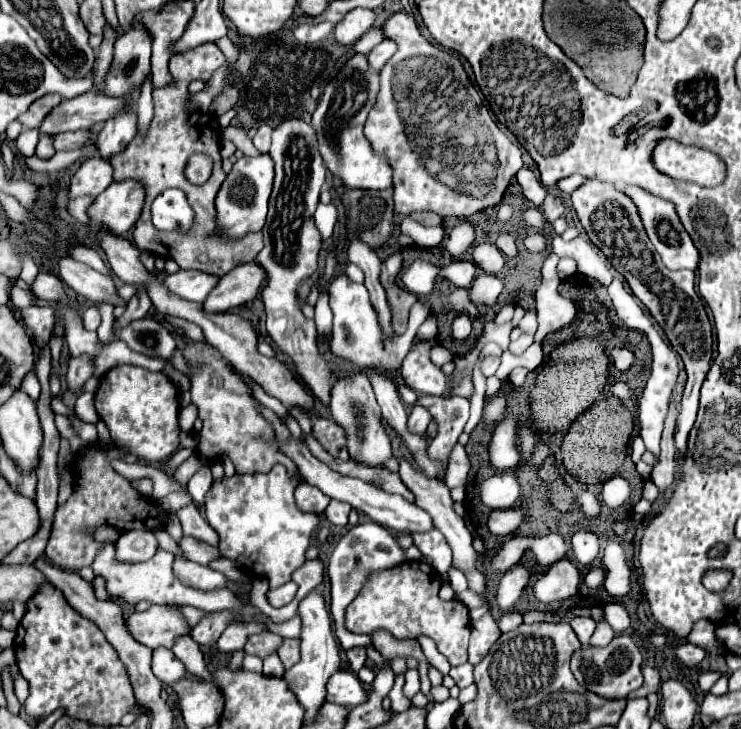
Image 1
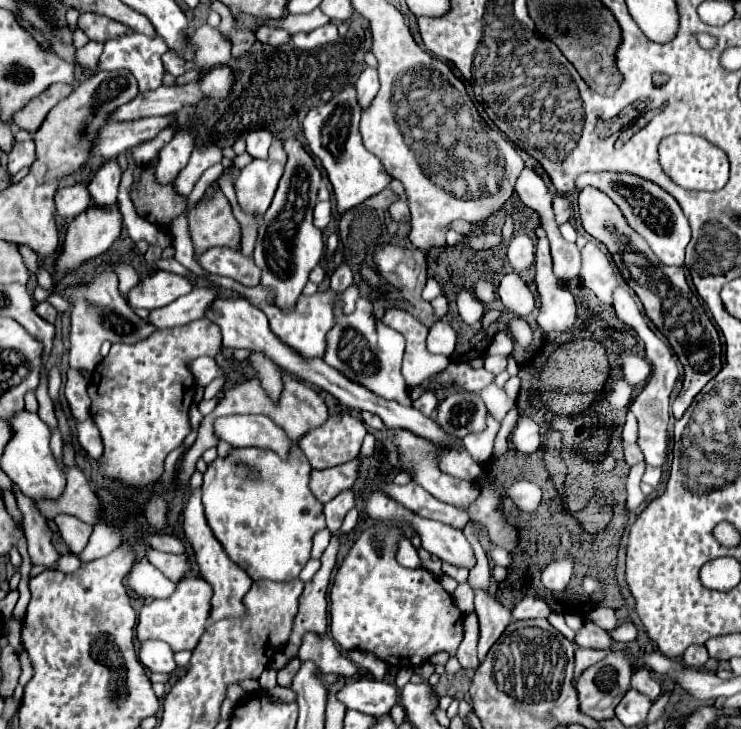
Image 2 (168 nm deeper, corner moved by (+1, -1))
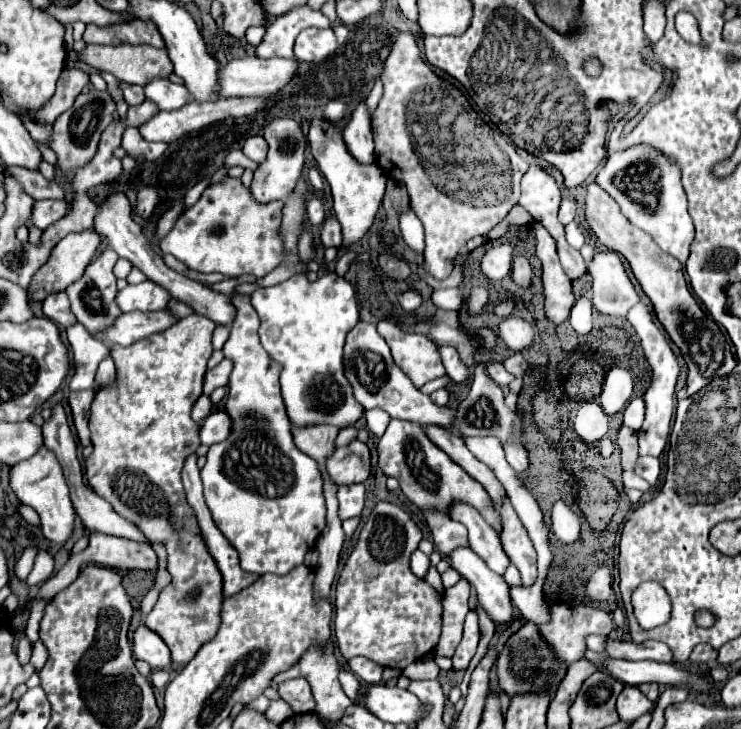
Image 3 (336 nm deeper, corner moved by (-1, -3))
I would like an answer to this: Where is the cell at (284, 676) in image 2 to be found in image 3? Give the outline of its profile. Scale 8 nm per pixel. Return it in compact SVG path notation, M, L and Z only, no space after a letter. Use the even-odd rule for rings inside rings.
M296 677L296 679L280 683L278 693L286 703L290 703L294 713L314 711L314 697L312 697L310 685L308 685L308 681L304 681L304 677Z

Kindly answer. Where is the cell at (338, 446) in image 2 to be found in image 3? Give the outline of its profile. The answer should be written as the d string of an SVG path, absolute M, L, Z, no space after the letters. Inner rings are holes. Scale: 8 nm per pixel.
M352 425L352 427L344 427L344 429L340 429L338 431L338 437L336 437L336 441L334 441L334 449L340 449L340 447L344 447L344 445L350 445L352 441L356 441L358 439L358 429Z

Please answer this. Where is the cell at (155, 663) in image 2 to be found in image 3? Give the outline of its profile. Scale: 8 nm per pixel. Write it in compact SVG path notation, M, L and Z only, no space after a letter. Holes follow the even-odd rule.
M142 623L134 631L132 651L134 651L136 659L146 661L152 669L166 669L168 665L172 665L168 645L154 631L144 627Z

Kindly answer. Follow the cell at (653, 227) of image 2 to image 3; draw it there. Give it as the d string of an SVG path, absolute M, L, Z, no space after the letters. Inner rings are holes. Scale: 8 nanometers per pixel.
M644 145L630 147L626 151L612 153L598 169L594 181L614 197L620 211L634 227L640 227L652 235L664 253L670 253L680 263L686 263L688 249L694 239L694 225L688 215L686 195L680 183L680 169L672 159Z

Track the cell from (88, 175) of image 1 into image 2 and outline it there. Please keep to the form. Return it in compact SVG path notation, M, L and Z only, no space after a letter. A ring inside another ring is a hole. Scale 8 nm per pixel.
M74 185L74 187L62 187L58 195L54 197L56 203L56 215L74 219L82 211L90 207L90 195L86 195L86 185Z

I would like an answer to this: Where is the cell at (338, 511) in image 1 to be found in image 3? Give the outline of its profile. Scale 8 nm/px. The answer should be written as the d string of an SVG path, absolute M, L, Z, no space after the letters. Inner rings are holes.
M348 485L348 487L340 487L338 493L338 517L350 519L350 517L358 517L364 509L364 485Z

